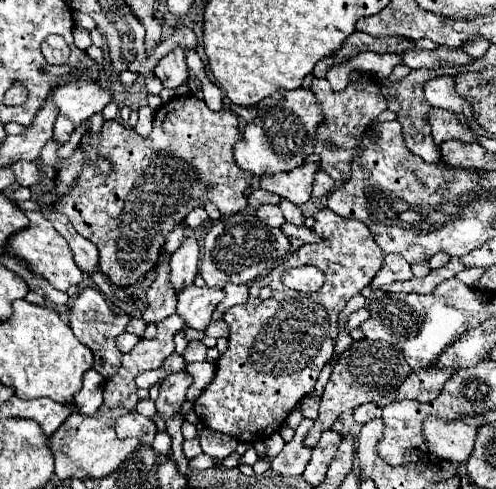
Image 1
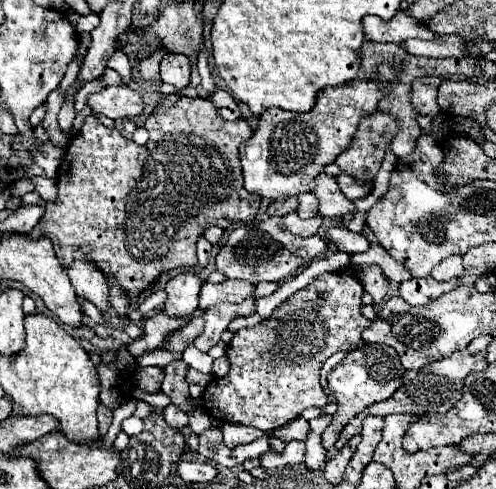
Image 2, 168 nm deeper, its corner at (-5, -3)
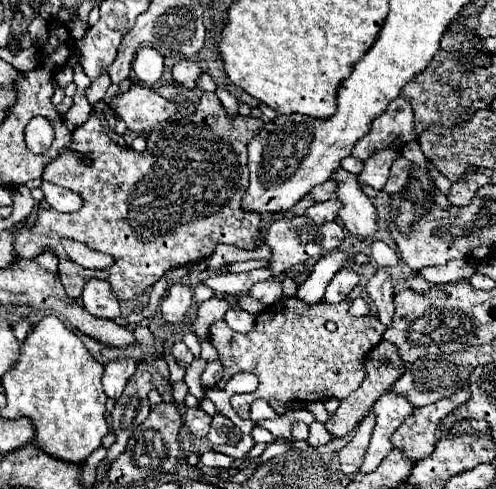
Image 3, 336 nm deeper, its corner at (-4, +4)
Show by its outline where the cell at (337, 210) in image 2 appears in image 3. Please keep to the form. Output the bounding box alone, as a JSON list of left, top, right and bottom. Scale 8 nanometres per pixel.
[333,169,377,235]

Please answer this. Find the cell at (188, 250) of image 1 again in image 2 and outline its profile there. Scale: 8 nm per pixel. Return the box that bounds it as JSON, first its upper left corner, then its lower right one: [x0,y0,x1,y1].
[162,272,202,318]

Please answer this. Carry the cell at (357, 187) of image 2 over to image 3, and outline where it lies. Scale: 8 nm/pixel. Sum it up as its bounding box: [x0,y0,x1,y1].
[357,149,397,189]

